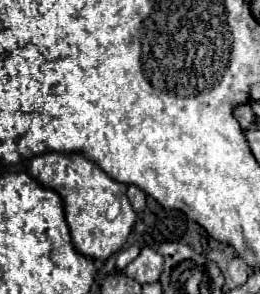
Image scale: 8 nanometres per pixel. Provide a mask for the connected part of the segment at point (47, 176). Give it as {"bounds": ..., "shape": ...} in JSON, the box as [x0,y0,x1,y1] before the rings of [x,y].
{"bounds":[29,153,135,261],"shape":[[[79,153],[37,155],[29,161],[29,175],[45,189],[53,189],[63,199],[71,241],[81,255],[93,261],[105,261],[123,247],[135,223],[135,211],[125,197],[127,185],[113,181],[93,161]]]}

